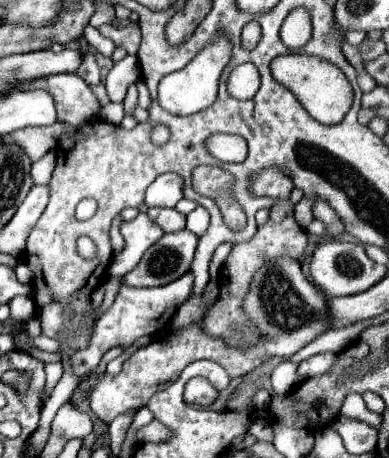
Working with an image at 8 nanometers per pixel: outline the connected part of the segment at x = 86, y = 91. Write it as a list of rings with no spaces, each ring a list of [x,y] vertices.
[[[77,74],[43,76],[17,86],[17,90],[35,90],[35,88],[49,90],[57,100],[61,120],[69,122],[75,128],[99,118],[101,104],[97,96],[91,92],[91,88],[85,84],[85,80],[81,80]]]

